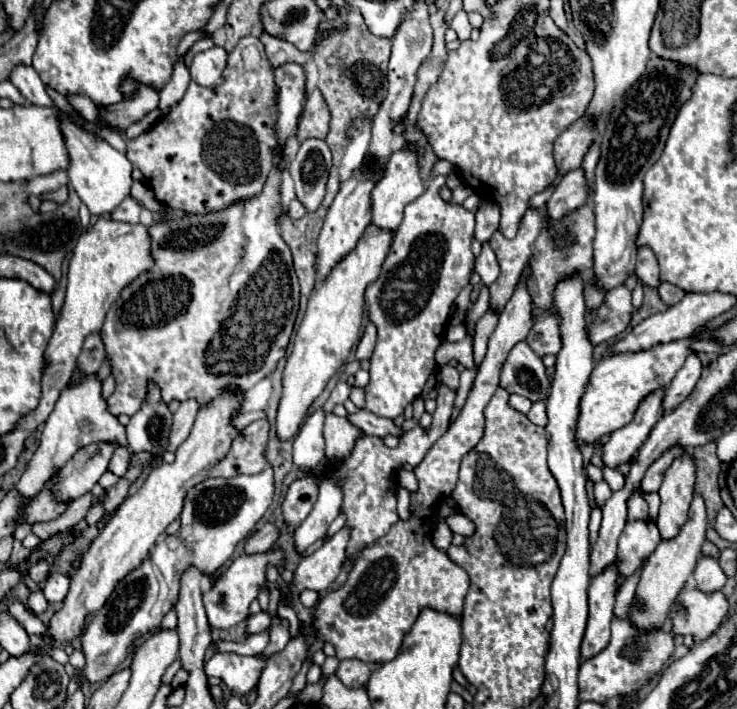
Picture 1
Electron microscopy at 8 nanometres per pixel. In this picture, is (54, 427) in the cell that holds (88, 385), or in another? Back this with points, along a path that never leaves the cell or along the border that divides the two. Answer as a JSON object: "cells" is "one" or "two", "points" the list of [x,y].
{"cells":"one","points":[[76,392]]}

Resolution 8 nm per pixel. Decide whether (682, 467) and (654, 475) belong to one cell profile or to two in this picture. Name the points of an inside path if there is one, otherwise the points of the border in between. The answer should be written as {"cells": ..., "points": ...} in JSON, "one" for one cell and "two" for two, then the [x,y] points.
{"cells":"two","points":[[658,492],[667,468],[671,466],[675,458],[680,458],[687,450]]}

